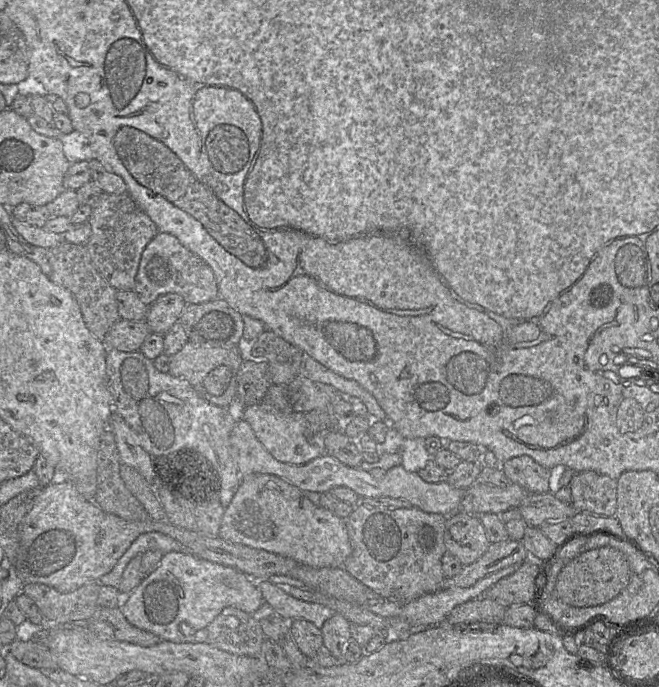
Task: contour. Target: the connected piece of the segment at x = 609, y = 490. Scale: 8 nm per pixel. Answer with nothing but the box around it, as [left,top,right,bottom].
[569,472,617,516]

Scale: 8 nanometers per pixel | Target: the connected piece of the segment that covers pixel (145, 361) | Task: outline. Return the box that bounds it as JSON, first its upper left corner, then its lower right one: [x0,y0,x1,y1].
[106,348,242,508]

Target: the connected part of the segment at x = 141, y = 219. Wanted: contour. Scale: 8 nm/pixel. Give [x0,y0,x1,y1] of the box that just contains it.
[86,192,159,291]

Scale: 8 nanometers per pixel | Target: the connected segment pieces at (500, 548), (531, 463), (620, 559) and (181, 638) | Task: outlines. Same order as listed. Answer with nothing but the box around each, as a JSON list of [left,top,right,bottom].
[[442,539,531,589],[502,456,553,493],[556,547,630,607],[119,552,264,643]]

